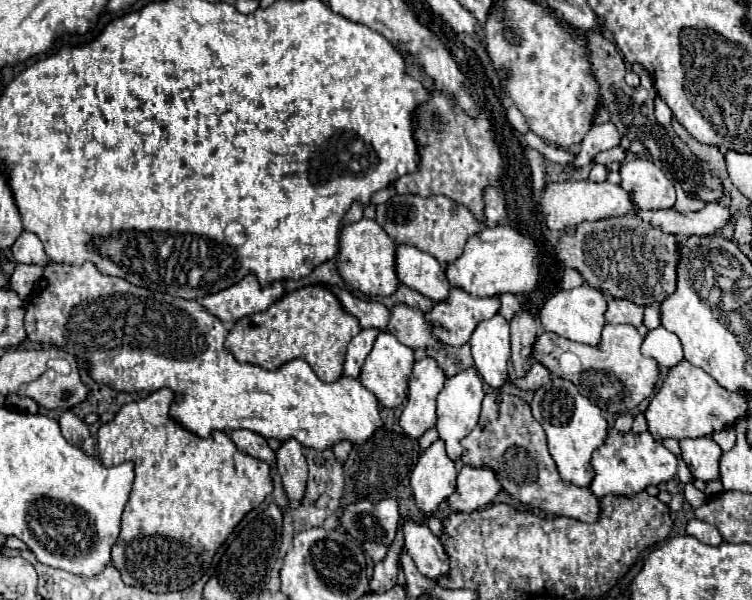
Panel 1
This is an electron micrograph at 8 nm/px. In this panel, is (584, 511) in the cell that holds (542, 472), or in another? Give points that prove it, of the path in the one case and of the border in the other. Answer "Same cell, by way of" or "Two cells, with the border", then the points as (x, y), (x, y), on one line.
Same cell, by way of (567, 502), (578, 509)

